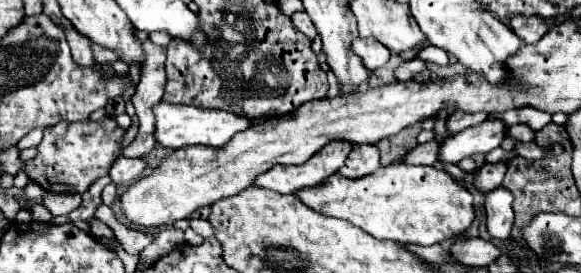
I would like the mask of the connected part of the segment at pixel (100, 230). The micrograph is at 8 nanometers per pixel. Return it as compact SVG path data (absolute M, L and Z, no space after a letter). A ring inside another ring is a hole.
M93 218L93 220L89 220L89 224L91 224L93 238L97 238L97 240L101 240L101 236L103 236L103 238L115 238L115 236L113 236L113 232L111 232L111 228L109 228L109 226L105 226L101 220Z

